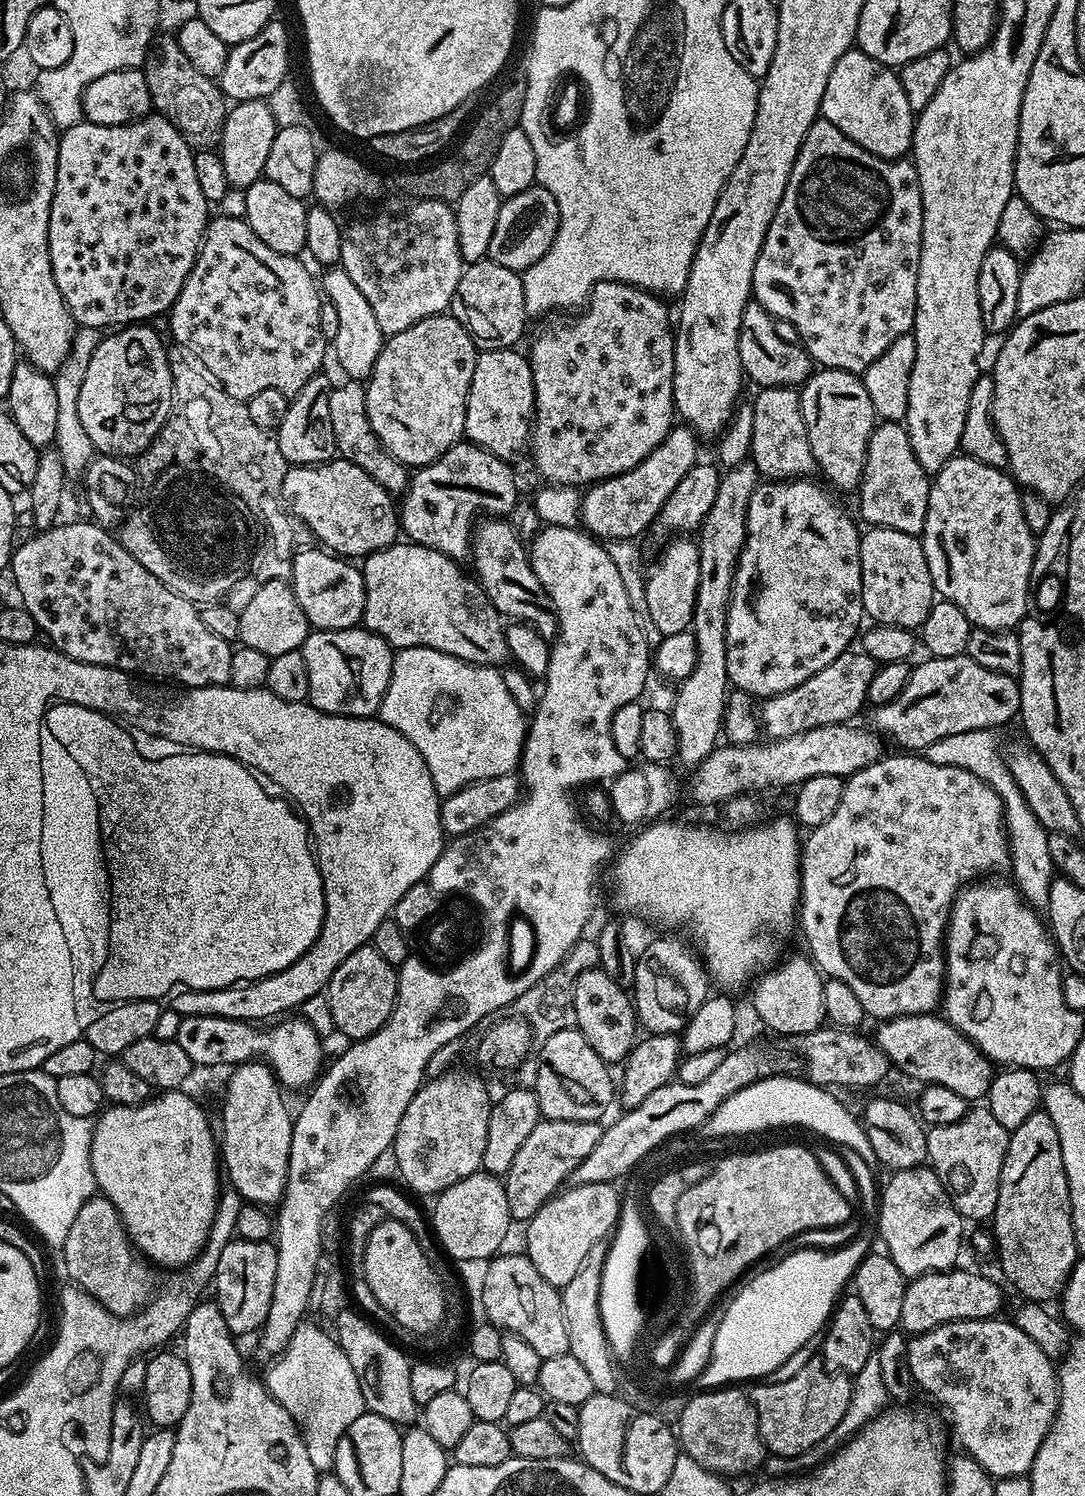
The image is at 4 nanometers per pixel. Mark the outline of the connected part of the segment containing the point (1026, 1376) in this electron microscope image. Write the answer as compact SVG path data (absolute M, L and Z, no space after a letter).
M1004 1319L955 1320L949 1324L938 1326L934 1330L917 1332L908 1340L908 1353L904 1359L910 1366L913 1385L919 1391L921 1388L922 1391L929 1392L948 1411L948 1416L952 1419L952 1424L956 1430L956 1436L960 1439L961 1446L964 1447L961 1449L971 1456L972 1459L978 1461L988 1472L989 1476L996 1480L1005 1480L1011 1476L1028 1476L1031 1473L1034 1456L1038 1454L1038 1448L1042 1446L1042 1442L1054 1422L1056 1411L1058 1410L1058 1402L1060 1401L1060 1381L1058 1379L1057 1365L1045 1354L1042 1346L1038 1346L1038 1342L1034 1342L1034 1338L1030 1338L1030 1334L1022 1334L1022 1330L1018 1330L1016 1323L1011 1319Z

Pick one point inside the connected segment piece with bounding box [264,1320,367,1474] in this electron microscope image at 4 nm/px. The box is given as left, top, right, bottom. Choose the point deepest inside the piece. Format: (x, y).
(312, 1378)

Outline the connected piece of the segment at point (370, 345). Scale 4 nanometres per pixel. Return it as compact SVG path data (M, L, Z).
M332 266L322 276L322 296L338 310L338 334L334 341L336 360L340 363L343 374L349 380L367 381L374 370L374 362L378 362L378 354L386 339L384 331L378 326L378 318L374 318L374 310L370 310L370 302L362 295L362 290L354 286L350 274L339 266Z

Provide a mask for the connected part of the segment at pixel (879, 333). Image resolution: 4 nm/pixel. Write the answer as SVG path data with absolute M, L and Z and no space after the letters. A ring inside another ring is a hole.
M817 118L810 126L802 146L798 150L798 158L794 162L794 170L790 170L786 182L786 194L782 194L782 202L778 202L778 210L774 214L774 222L766 230L766 238L762 242L762 250L754 262L752 271L752 294L755 303L761 304L773 318L785 319L797 330L799 343L805 352L812 357L820 368L837 368L847 372L862 374L874 358L886 351L886 346L894 342L894 338L906 336L912 332L916 317L916 299L918 298L918 262L922 250L922 194L918 186L916 166L911 159L883 160L858 146L838 126L830 121Z

